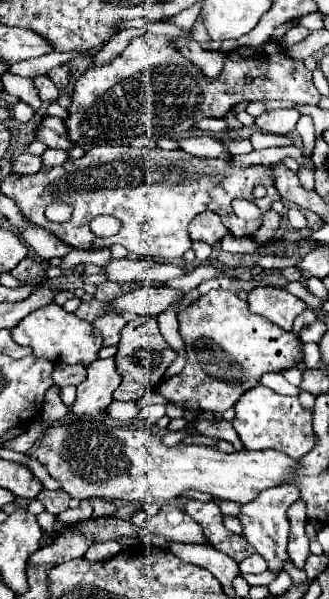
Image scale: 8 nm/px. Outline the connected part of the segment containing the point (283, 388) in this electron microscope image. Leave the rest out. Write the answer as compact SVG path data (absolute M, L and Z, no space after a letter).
M266 373L266 375L262 375L262 385L270 387L272 391L282 393L282 395L298 395L300 393L300 389L296 385L290 385L280 373Z

